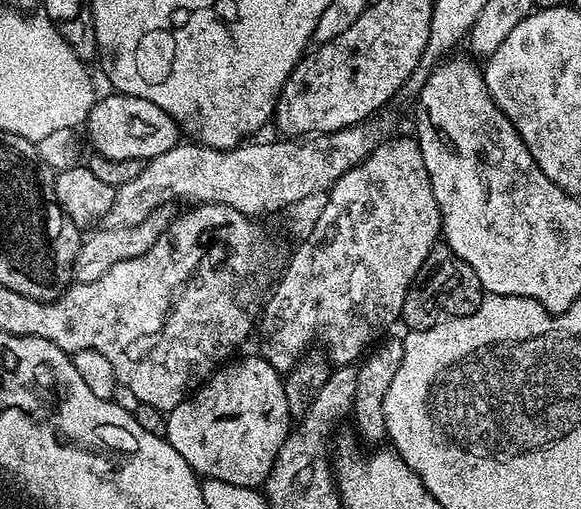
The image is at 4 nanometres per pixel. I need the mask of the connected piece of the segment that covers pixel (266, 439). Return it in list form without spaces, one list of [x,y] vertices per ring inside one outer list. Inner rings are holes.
[[[261,355],[242,357],[216,369],[190,397],[170,409],[166,414],[166,439],[200,478],[212,477],[221,479],[221,483],[259,489],[271,473],[281,451],[281,443],[285,443],[287,434],[293,428],[293,418],[285,399],[284,378],[281,374]]]

